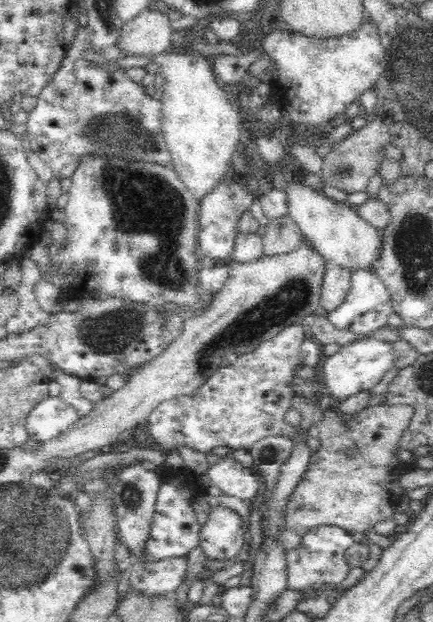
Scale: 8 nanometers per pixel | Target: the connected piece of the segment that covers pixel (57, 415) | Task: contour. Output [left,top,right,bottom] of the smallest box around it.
[25,396,79,442]

